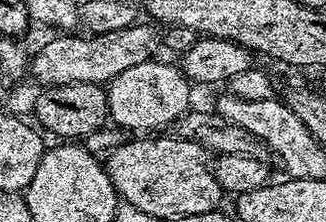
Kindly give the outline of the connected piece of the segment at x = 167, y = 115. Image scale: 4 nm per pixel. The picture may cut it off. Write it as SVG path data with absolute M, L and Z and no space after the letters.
M153 60L126 68L112 82L107 83L108 117L126 132L160 132L163 126L171 127L179 118L189 113L188 101L193 87L179 65Z

